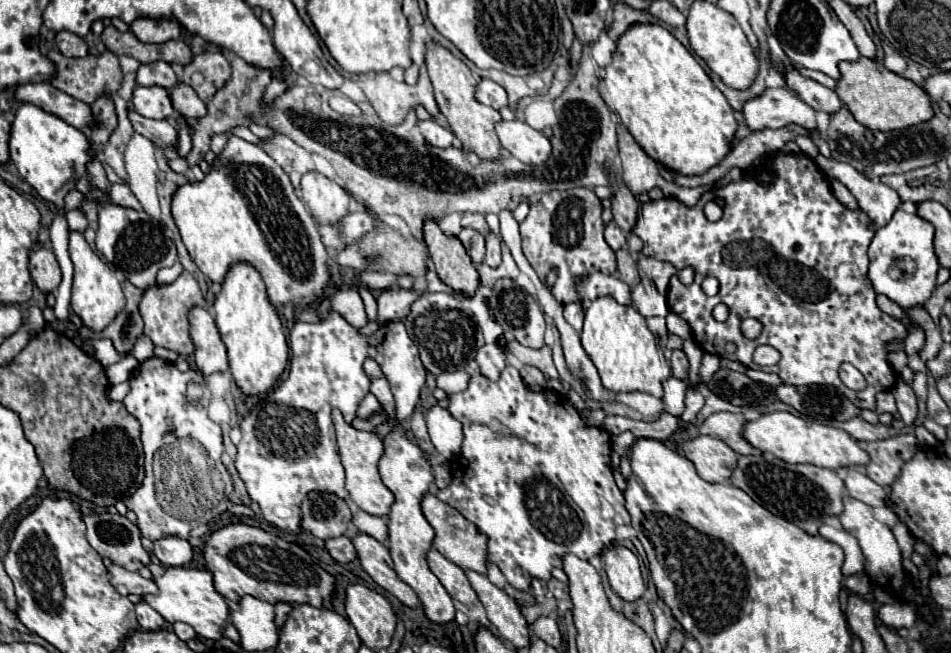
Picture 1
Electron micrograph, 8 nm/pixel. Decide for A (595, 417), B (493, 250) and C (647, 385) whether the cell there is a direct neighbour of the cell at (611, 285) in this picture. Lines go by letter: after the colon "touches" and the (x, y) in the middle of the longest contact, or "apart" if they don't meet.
A: apart
B: apart
C: touches (610, 297)

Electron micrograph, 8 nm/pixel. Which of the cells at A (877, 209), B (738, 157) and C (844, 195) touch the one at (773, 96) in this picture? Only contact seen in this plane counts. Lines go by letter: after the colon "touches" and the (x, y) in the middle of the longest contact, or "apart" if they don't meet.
A: touches (824, 155)
B: touches (783, 127)
C: apart

